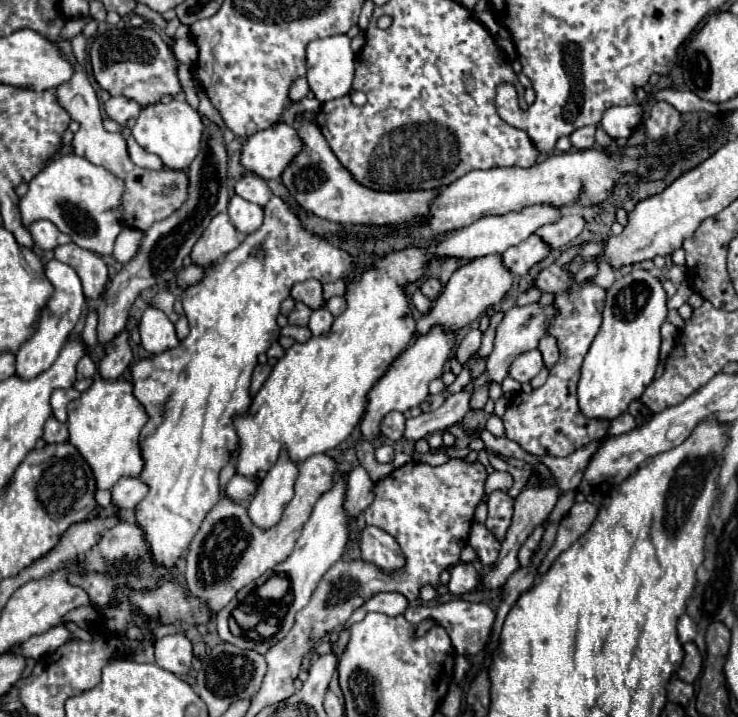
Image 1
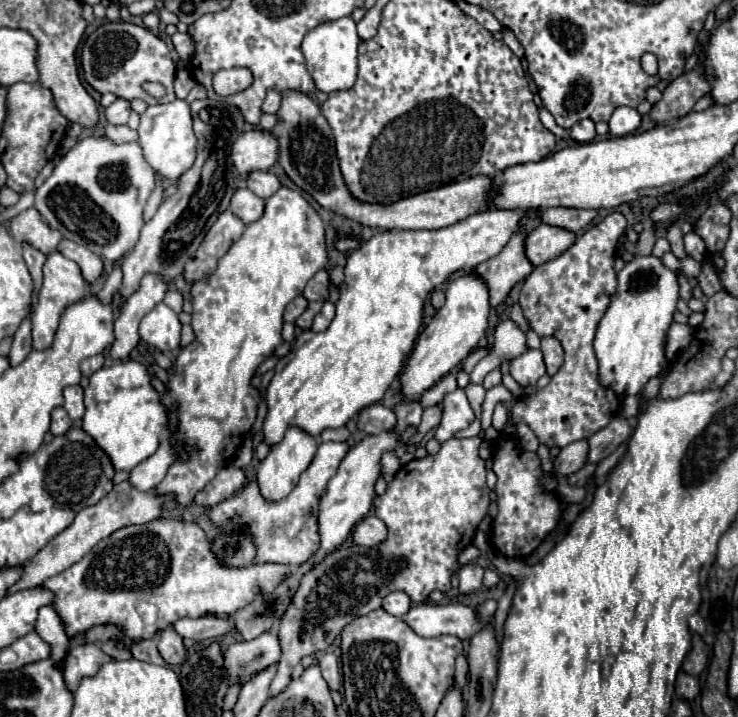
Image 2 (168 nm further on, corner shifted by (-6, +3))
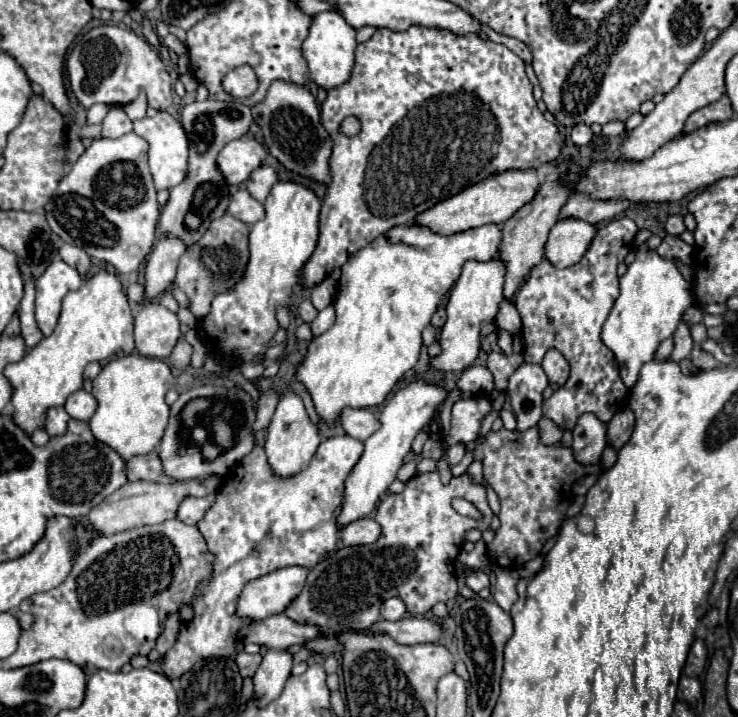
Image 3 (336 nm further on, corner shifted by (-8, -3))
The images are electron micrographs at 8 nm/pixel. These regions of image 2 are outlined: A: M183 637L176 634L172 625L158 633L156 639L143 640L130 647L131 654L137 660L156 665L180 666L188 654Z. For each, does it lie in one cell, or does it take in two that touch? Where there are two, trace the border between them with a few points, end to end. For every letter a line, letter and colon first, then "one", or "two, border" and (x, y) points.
A: two, border (156, 639), (156, 648), (166, 664)

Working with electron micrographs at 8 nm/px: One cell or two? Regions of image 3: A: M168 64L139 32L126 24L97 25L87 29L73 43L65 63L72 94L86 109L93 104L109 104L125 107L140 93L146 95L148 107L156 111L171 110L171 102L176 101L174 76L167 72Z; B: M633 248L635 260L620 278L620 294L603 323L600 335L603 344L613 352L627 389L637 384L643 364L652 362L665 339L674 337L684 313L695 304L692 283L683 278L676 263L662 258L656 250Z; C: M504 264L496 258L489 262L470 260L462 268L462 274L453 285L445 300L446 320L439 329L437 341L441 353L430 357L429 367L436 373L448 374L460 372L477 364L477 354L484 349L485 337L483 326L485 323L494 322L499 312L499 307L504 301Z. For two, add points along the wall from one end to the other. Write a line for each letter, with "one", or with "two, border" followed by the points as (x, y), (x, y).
A: one
B: one
C: one

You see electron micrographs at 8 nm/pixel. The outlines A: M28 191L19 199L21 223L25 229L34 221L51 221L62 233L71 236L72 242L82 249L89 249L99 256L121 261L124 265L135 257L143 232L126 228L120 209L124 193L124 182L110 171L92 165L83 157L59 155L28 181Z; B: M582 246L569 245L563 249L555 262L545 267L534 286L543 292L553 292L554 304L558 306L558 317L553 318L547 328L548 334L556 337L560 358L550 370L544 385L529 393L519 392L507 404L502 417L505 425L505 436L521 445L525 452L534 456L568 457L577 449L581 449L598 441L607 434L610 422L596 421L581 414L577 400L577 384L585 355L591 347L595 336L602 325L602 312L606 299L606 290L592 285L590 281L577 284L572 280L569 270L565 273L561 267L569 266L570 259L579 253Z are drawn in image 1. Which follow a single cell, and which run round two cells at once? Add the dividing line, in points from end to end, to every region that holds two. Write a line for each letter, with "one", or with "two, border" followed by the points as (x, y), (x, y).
A: two, border (125, 228), (115, 238), (111, 256)
B: one

